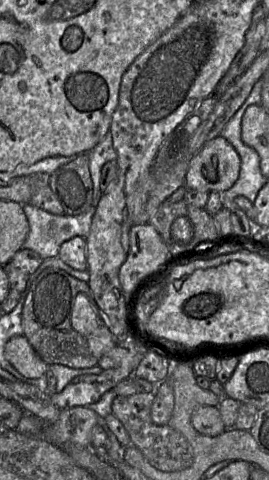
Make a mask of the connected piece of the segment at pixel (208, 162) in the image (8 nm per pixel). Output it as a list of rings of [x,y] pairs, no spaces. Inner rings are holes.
[[[217,136],[191,159],[184,186],[208,193],[224,193],[237,181],[240,165],[235,148],[225,138]]]

